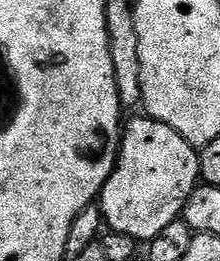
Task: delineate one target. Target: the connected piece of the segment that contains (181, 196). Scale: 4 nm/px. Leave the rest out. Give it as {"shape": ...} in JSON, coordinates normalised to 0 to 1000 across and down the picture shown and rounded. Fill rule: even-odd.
{"shape":[[[636,441],[564,471],[527,651],[477,701],[450,793],[500,885],[673,927],[836,816],[850,759],[914,690],[914,609],[909,579],[805,498]]]}

